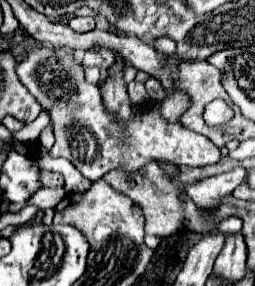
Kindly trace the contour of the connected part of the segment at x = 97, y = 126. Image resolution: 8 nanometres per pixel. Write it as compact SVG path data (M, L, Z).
M39 46L27 54L17 64L17 76L27 90L39 98L41 106L49 110L55 144L49 150L53 158L67 158L77 170L89 178L99 180L111 168L123 168L128 172L137 172L145 162L171 162L177 166L207 166L215 164L221 158L219 148L203 134L195 134L181 124L167 124L159 116L155 104L151 110L141 110L131 124L121 128L111 120L103 110L101 92L97 84L87 84L81 64L73 58L71 50L57 50L53 46Z

